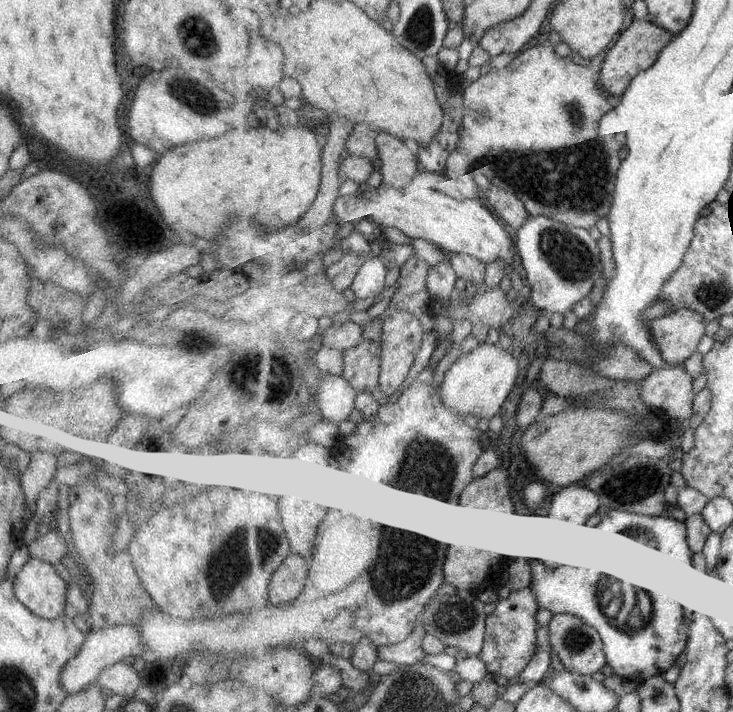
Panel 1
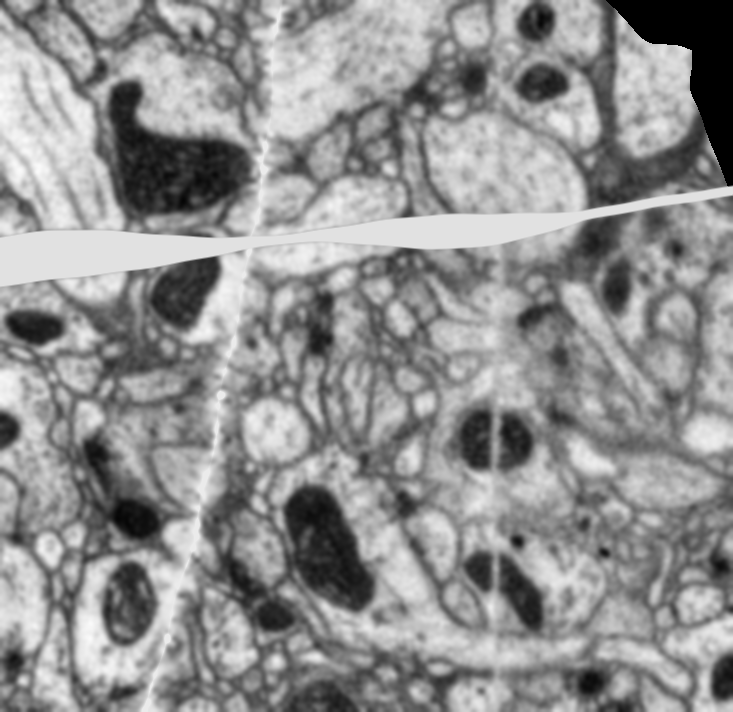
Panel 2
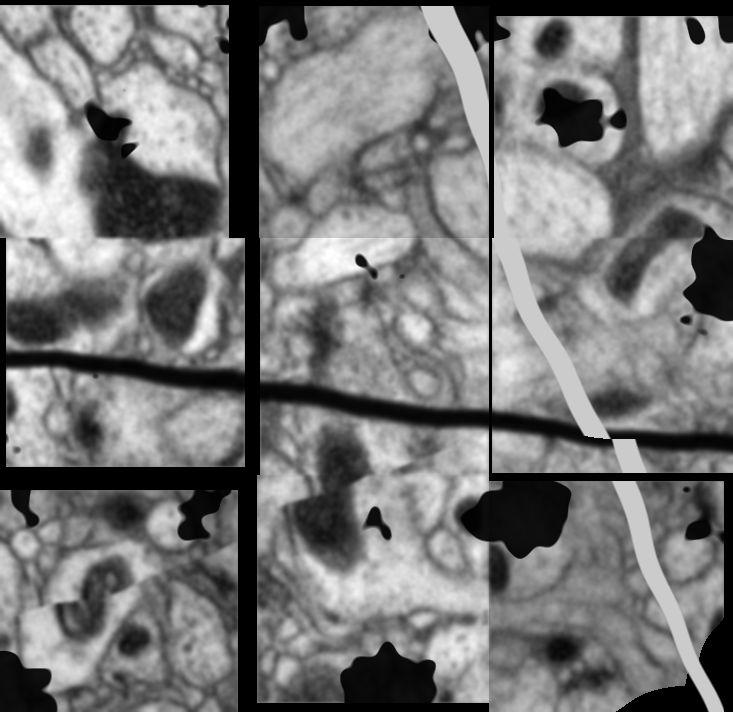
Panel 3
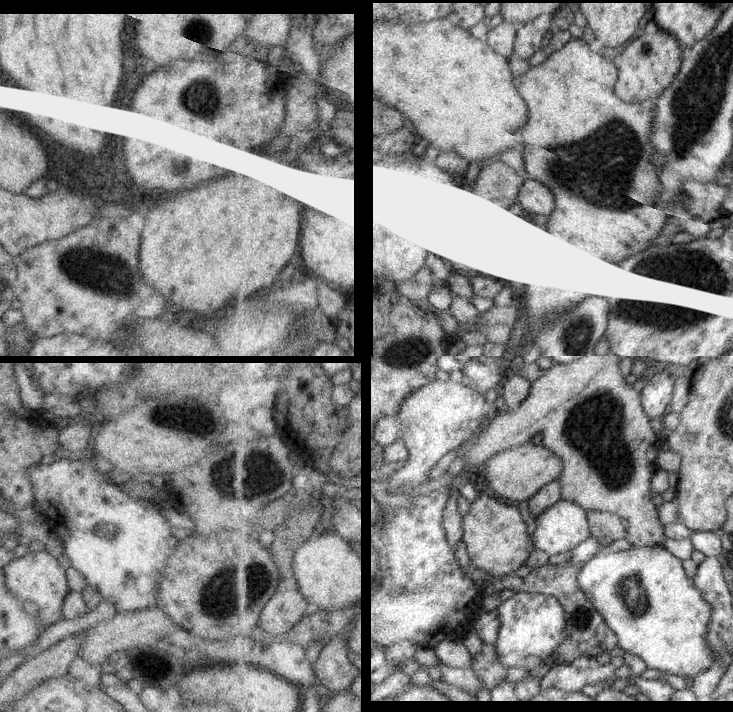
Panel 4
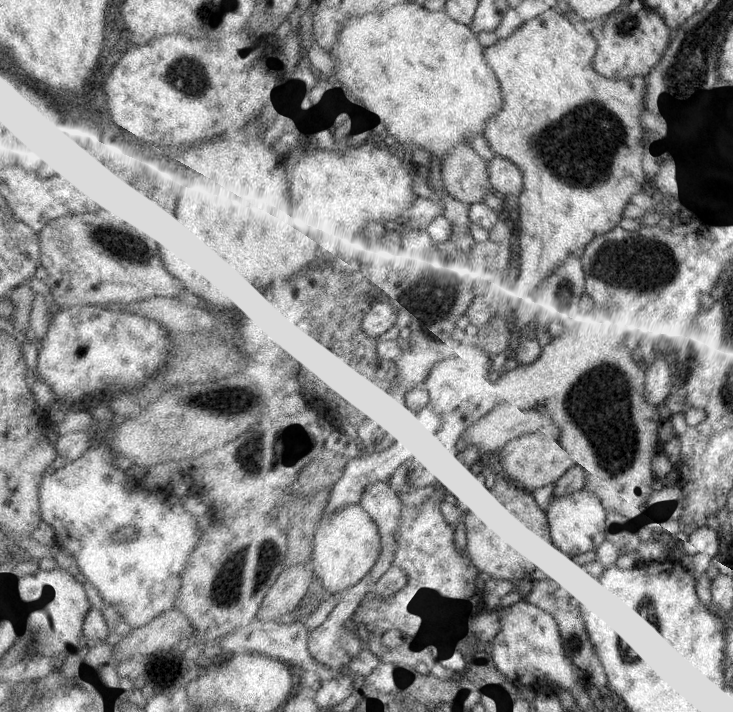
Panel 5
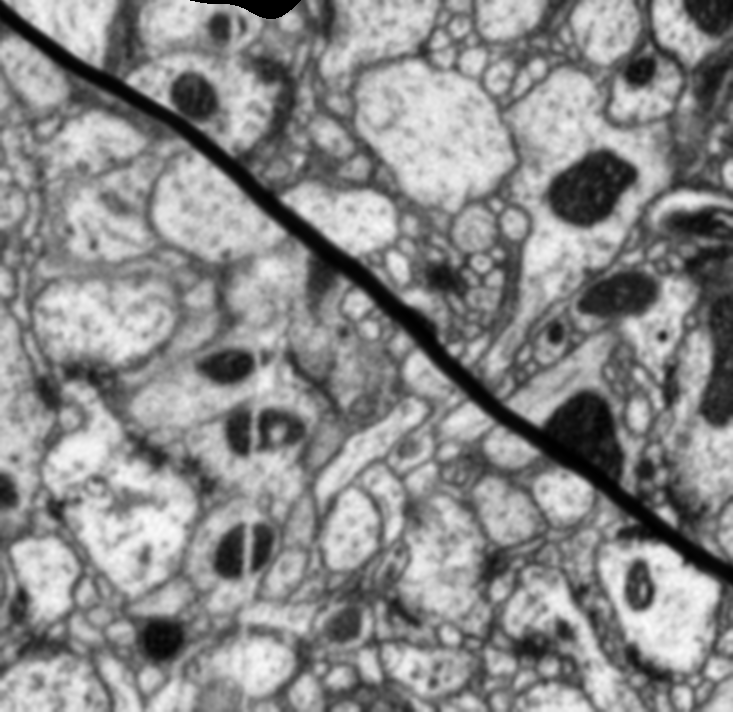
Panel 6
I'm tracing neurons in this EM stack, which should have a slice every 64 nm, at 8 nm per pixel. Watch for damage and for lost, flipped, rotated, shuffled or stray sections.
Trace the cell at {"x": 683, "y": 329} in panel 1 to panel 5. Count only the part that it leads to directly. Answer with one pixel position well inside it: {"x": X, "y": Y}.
{"x": 661, "y": 385}

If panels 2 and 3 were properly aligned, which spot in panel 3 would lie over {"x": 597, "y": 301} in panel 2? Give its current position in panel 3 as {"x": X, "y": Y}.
{"x": 608, "y": 290}

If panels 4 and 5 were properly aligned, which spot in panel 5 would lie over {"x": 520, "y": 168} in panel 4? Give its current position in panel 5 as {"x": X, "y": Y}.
{"x": 478, "y": 147}

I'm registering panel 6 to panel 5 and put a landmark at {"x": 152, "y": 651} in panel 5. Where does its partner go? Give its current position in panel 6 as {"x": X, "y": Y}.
{"x": 145, "y": 622}

